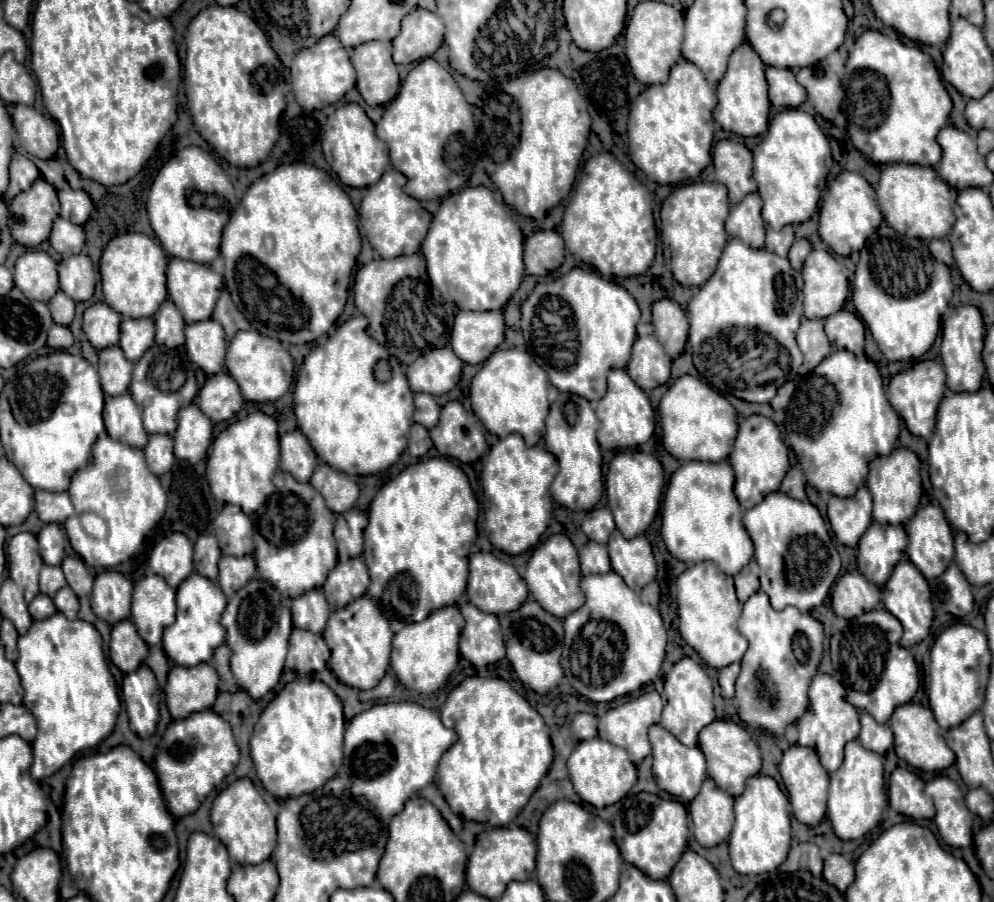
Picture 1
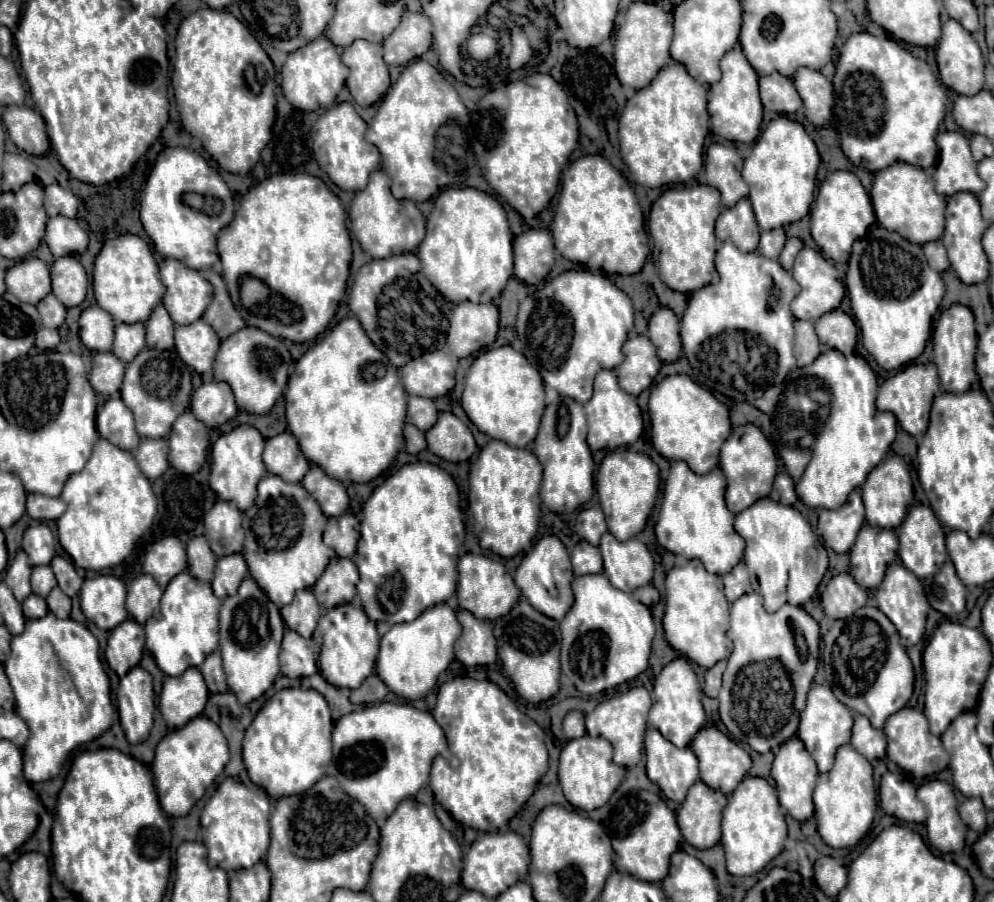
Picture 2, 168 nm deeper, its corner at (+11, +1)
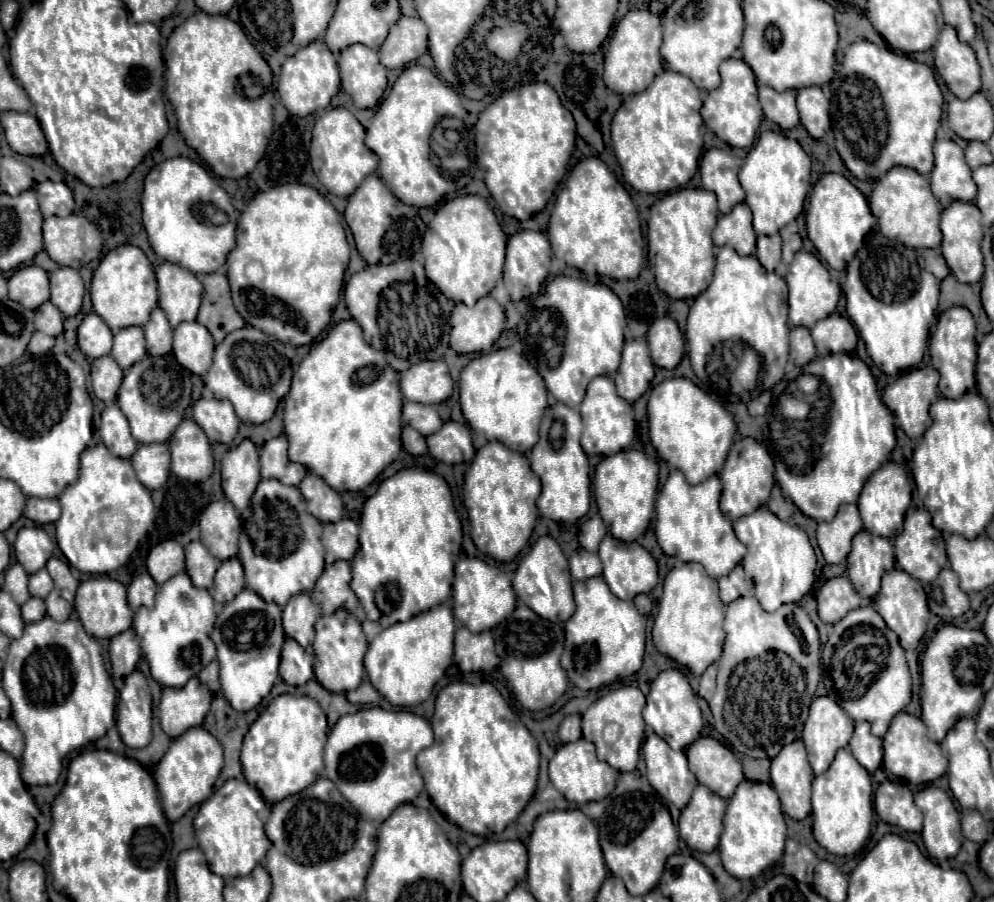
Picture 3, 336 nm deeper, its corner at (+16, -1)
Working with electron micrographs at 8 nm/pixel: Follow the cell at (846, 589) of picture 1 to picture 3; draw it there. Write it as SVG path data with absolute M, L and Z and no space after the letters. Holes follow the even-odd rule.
M846 575L828 579L818 595L818 615L824 623L838 623L840 619L844 619L848 615L848 611L858 609L862 597L856 593L856 589L852 587L852 583L848 581Z

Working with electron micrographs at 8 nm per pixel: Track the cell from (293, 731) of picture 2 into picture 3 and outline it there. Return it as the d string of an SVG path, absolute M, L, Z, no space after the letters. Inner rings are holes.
M278 695L266 711L250 725L242 747L242 769L246 781L270 803L304 791L324 771L324 745L328 735L326 715L310 697Z

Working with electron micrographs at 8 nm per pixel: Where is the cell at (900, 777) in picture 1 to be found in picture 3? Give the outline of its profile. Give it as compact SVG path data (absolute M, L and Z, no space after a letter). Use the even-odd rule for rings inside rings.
M884 781L874 795L874 807L882 821L904 831L920 833L922 813L914 805L912 791L902 783Z

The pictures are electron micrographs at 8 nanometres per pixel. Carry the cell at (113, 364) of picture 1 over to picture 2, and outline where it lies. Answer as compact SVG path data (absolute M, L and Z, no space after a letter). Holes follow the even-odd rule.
M111 351L95 353L89 371L89 383L101 395L117 395L123 381L123 373L125 365Z

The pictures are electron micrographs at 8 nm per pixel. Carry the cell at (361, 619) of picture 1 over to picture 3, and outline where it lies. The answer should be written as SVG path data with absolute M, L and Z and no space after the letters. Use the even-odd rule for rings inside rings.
M338 609L334 615L324 615L316 621L316 639L312 643L314 647L314 675L318 679L318 683L332 691L332 693L346 693L350 689L356 689L364 677L364 653L368 649L368 641L362 633L362 625L360 621L344 611Z

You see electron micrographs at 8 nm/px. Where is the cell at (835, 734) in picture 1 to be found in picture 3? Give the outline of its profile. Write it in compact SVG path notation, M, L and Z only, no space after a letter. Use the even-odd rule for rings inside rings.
M816 697L812 701L808 721L804 723L802 741L806 745L808 759L810 759L814 775L824 773L828 769L828 765L832 765L836 751L842 749L842 747L848 747L848 741L850 741L852 733L854 733L854 721L848 717L848 713L844 713L844 709L840 709L836 699L832 699L832 697Z

